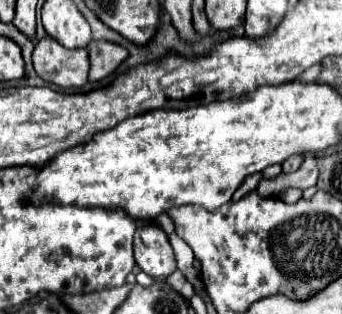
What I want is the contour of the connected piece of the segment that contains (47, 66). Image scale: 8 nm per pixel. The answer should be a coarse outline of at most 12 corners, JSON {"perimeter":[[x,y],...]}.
{"perimeter":[[43,37],[33,67],[47,83],[83,87],[87,49],[67,49]]}

